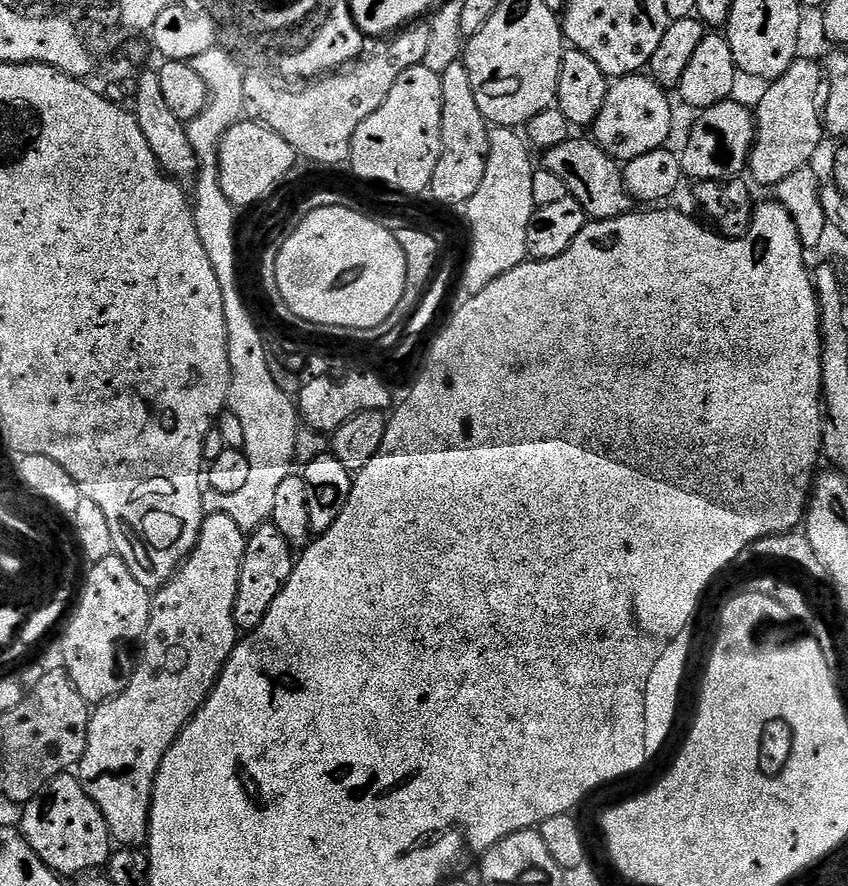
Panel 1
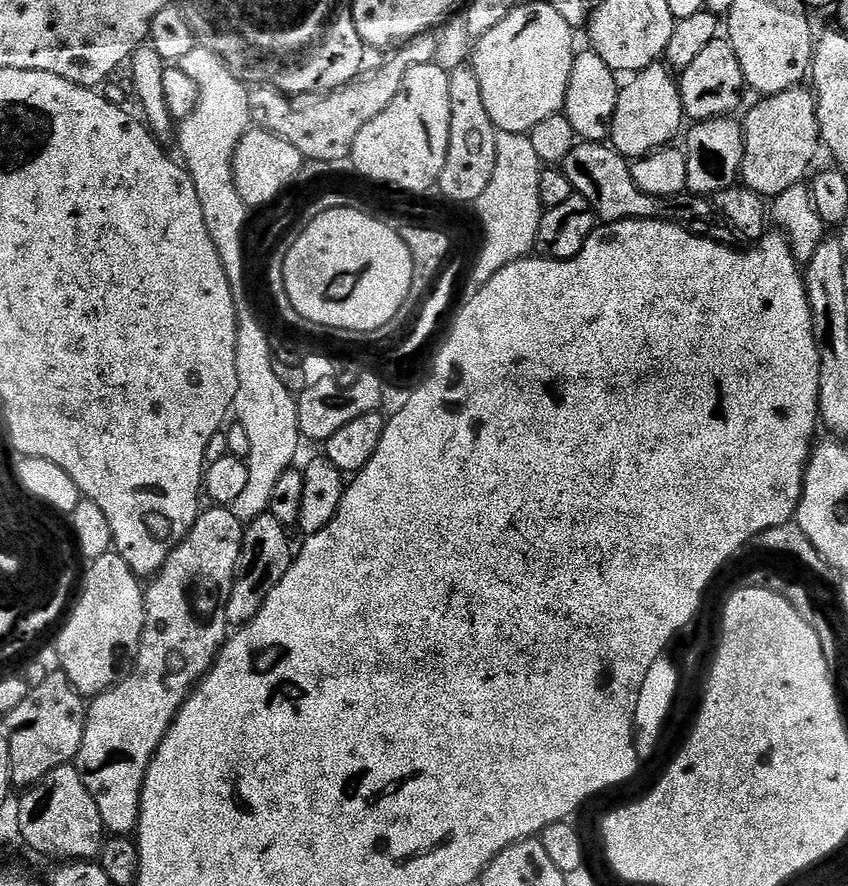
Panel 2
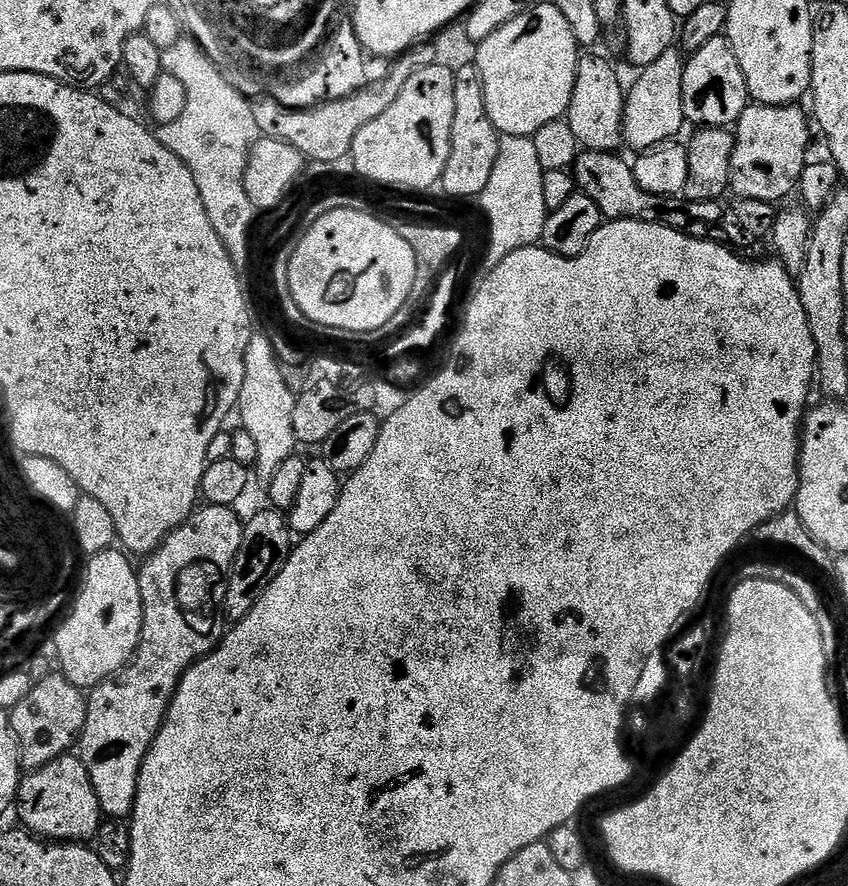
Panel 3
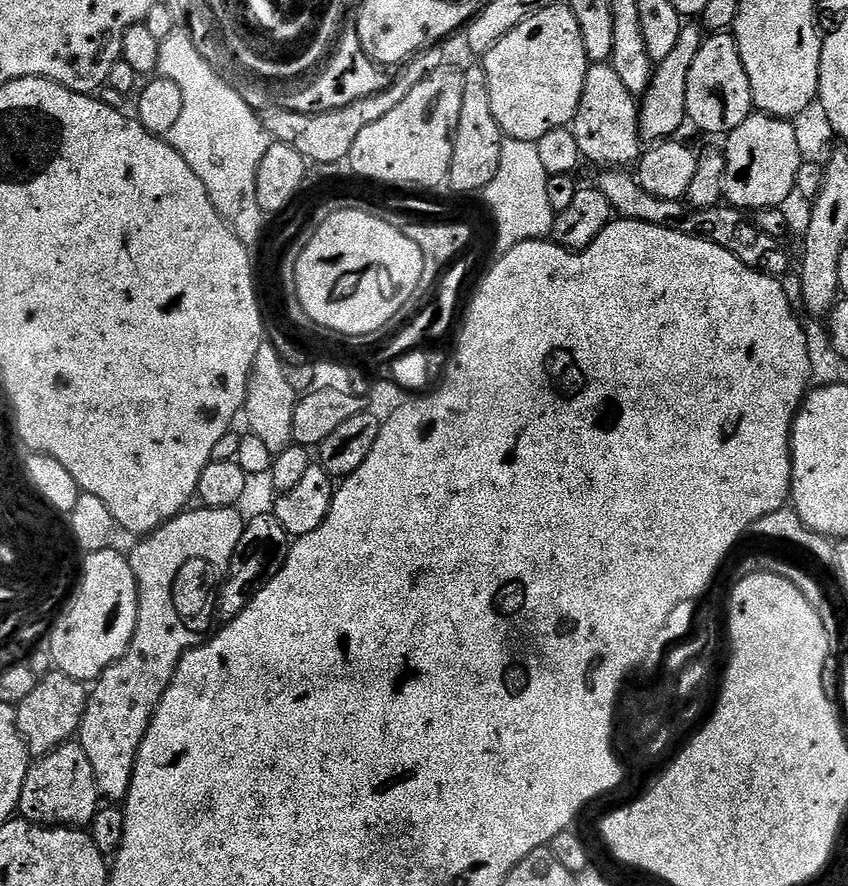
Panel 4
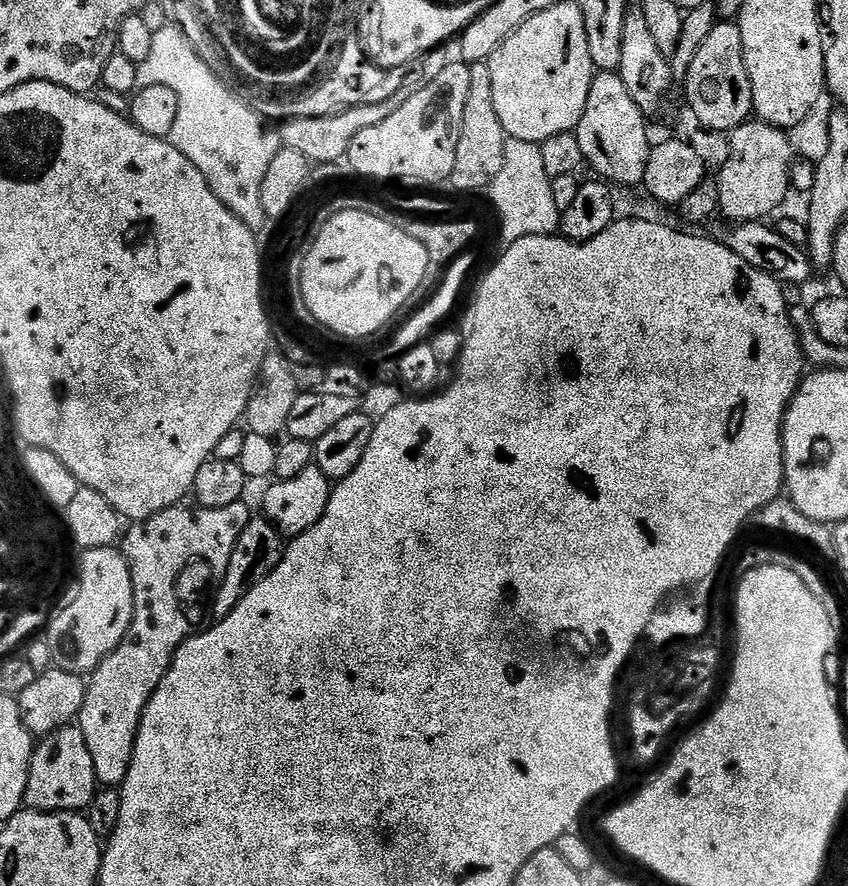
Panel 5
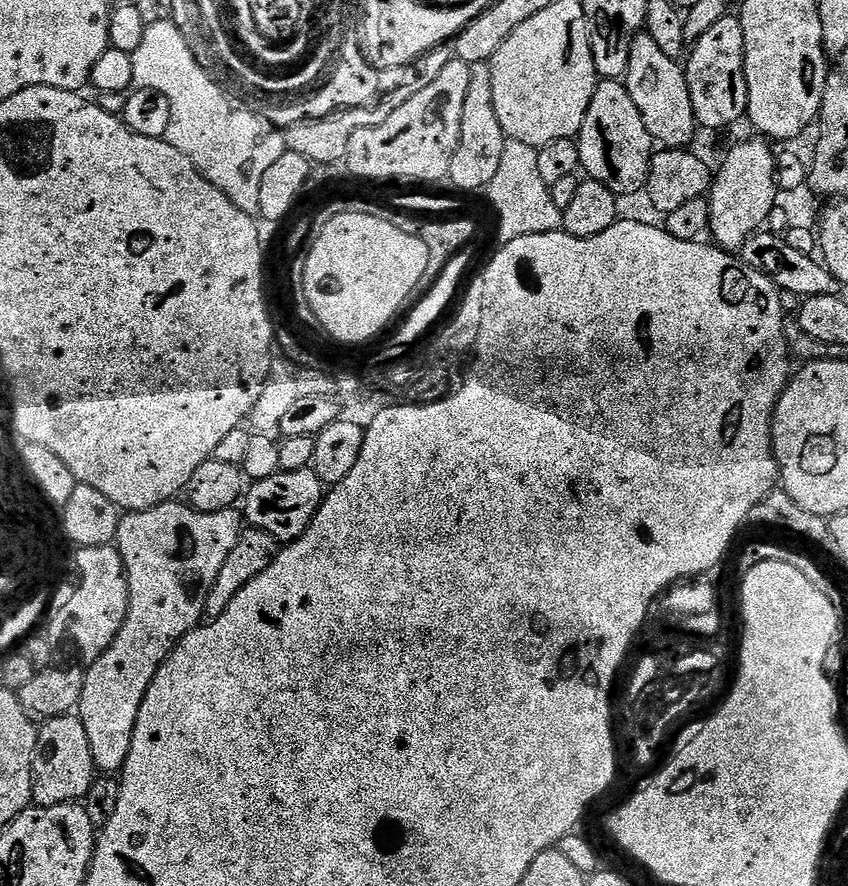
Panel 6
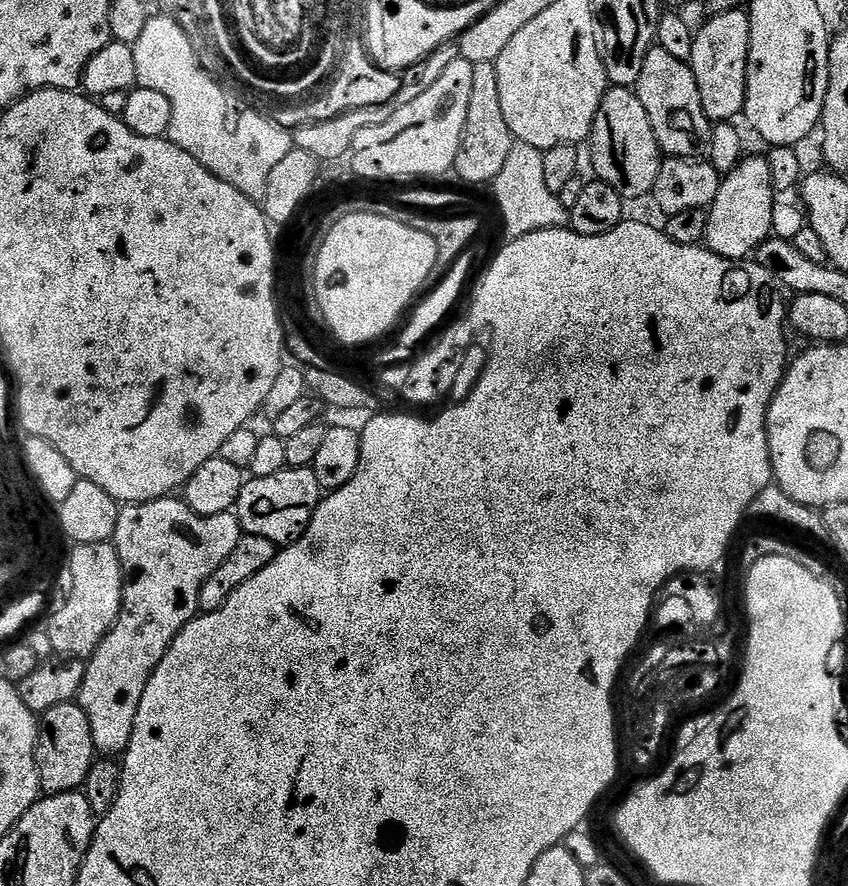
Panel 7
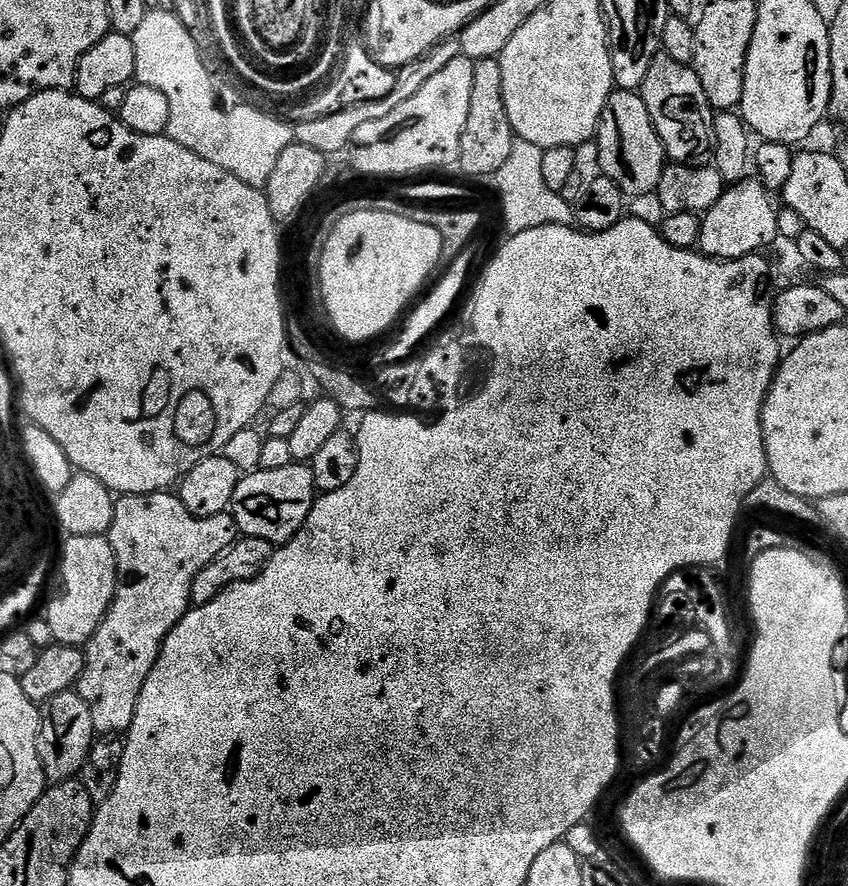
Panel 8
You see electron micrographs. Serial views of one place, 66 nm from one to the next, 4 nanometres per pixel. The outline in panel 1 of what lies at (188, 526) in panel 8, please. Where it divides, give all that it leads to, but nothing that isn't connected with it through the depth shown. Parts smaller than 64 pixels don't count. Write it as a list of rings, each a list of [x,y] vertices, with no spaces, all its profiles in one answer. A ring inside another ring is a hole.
[[[221,512],[205,515],[202,530],[198,534],[198,543],[194,546],[192,553],[186,557],[171,580],[168,580],[161,588],[155,589],[152,596],[150,618],[142,637],[144,649],[140,652],[140,661],[137,662],[132,677],[129,680],[127,677],[126,683],[121,687],[120,693],[114,699],[105,700],[104,703],[97,704],[91,709],[88,718],[88,733],[86,734],[86,750],[82,754],[78,765],[78,779],[82,790],[86,790],[86,794],[90,794],[94,806],[98,806],[98,810],[102,810],[102,818],[106,818],[108,832],[117,845],[140,846],[147,841],[148,815],[152,809],[152,791],[158,774],[158,766],[162,766],[162,758],[166,758],[166,750],[170,750],[170,746],[174,746],[178,734],[182,734],[182,730],[192,721],[196,711],[206,703],[208,695],[214,690],[214,686],[230,658],[230,654],[236,649],[238,629],[234,622],[234,598],[238,598],[238,578],[242,574],[242,558],[246,554],[247,545],[248,536],[240,529],[238,522],[226,518],[226,514]]]

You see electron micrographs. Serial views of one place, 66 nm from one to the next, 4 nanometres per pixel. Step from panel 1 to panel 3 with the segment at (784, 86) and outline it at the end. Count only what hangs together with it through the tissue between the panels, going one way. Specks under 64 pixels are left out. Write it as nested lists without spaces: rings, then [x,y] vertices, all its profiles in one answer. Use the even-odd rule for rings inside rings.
[[[749,103],[748,109],[740,115],[734,125],[735,144],[730,162],[730,188],[733,193],[737,192],[740,200],[761,200],[776,204],[781,202],[780,200],[786,199],[791,192],[793,195],[797,191],[804,165],[810,160],[810,156],[808,156],[808,122],[810,126],[809,117],[804,117],[800,106]]]

